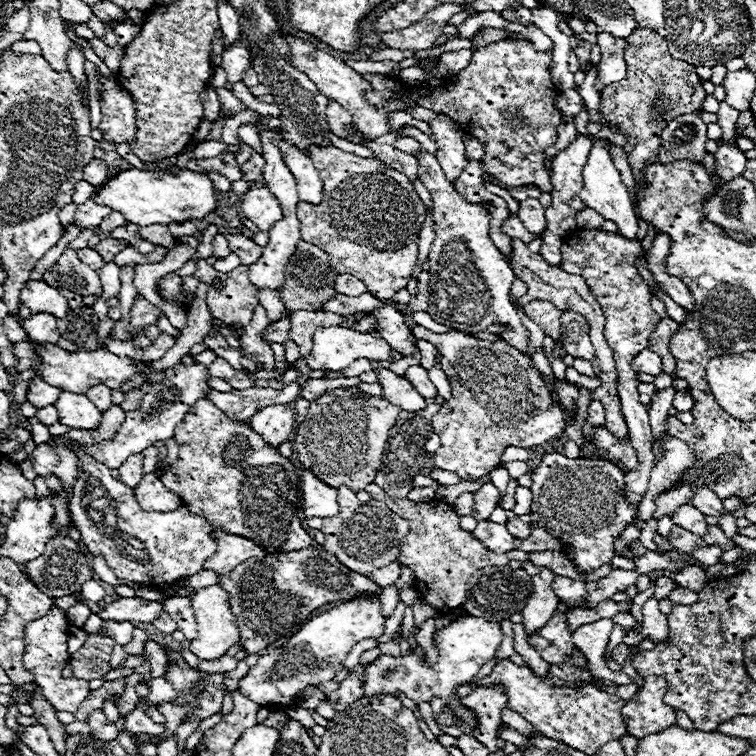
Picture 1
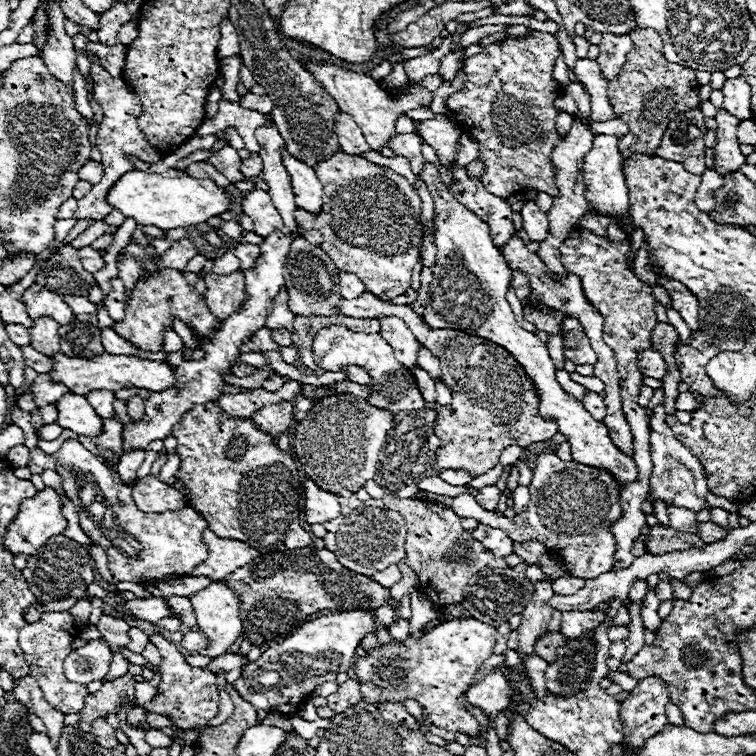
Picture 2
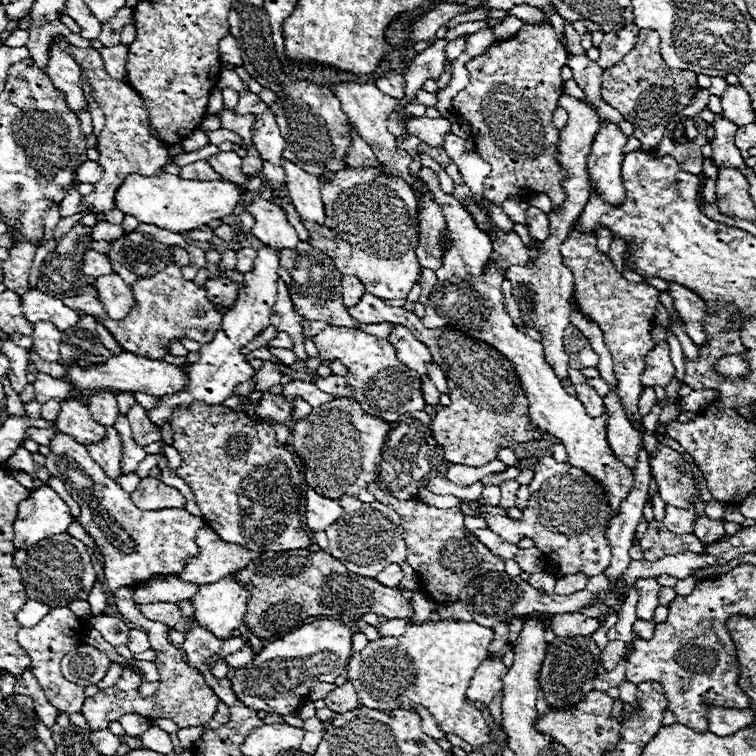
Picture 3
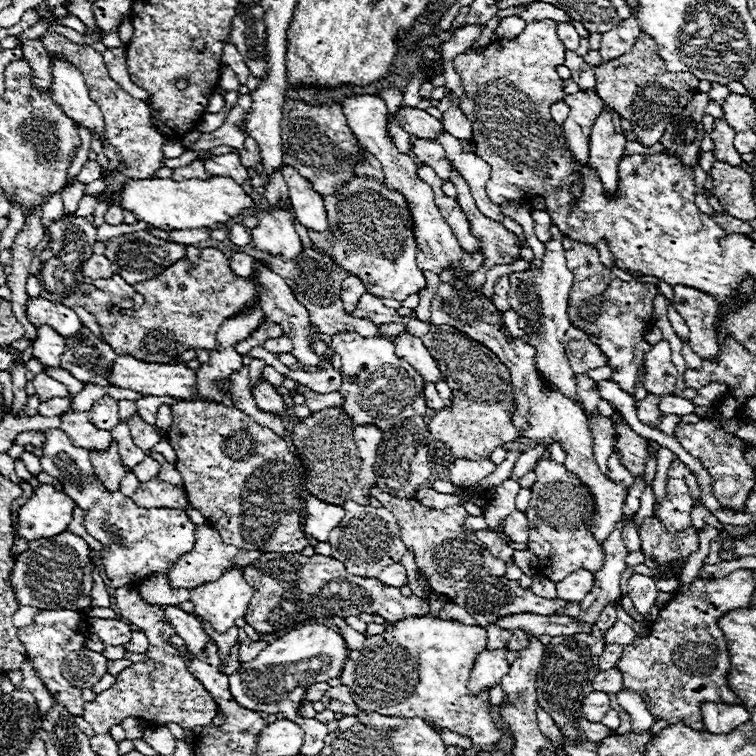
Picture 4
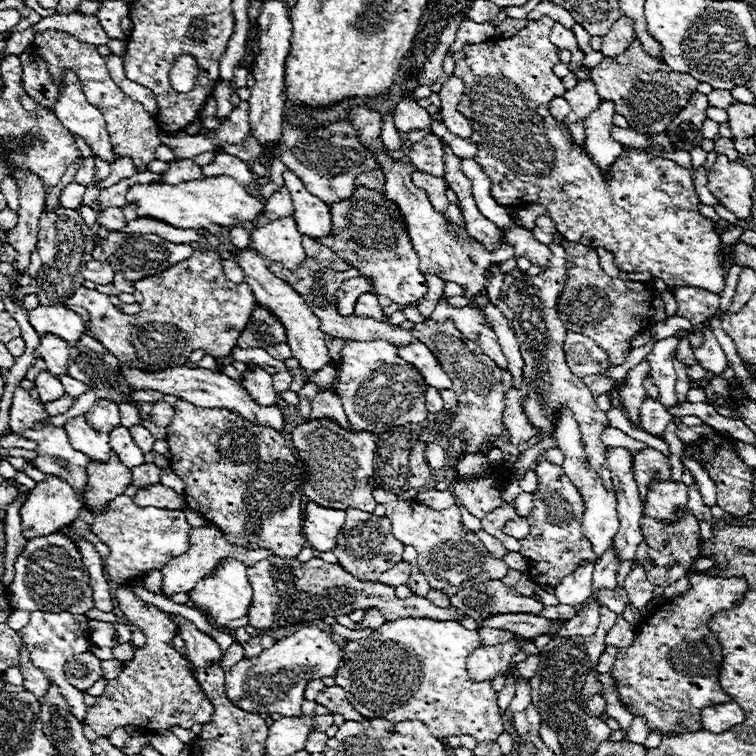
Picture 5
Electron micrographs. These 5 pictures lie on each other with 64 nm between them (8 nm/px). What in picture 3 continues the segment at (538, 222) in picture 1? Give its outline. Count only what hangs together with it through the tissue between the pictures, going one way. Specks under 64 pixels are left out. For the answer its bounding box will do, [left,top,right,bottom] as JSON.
[528,206,550,242]

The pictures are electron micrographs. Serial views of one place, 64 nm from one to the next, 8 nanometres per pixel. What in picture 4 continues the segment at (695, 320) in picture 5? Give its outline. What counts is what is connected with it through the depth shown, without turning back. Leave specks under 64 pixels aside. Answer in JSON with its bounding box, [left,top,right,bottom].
[674,286,720,360]

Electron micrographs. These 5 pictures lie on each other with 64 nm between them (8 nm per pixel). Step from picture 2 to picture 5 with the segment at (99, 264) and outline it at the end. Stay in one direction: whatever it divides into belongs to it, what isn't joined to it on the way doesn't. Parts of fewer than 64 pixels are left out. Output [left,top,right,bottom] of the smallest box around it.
[82,260,114,284]

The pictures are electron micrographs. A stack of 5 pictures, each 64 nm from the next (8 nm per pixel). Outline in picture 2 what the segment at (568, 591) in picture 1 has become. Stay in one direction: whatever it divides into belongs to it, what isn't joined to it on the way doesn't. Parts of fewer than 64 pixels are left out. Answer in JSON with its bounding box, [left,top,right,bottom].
[552,578,584,596]

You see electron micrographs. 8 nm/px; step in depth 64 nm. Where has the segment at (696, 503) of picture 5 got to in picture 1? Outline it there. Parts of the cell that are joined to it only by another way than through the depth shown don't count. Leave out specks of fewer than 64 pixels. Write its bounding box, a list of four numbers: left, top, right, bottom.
[704,526,734,548]

